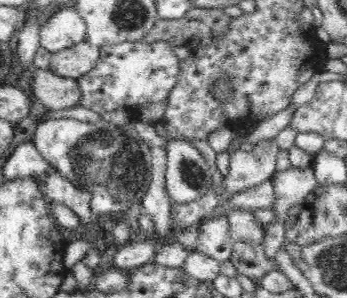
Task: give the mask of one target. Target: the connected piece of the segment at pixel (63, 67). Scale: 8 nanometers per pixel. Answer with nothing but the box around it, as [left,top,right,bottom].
[48,40,99,79]

